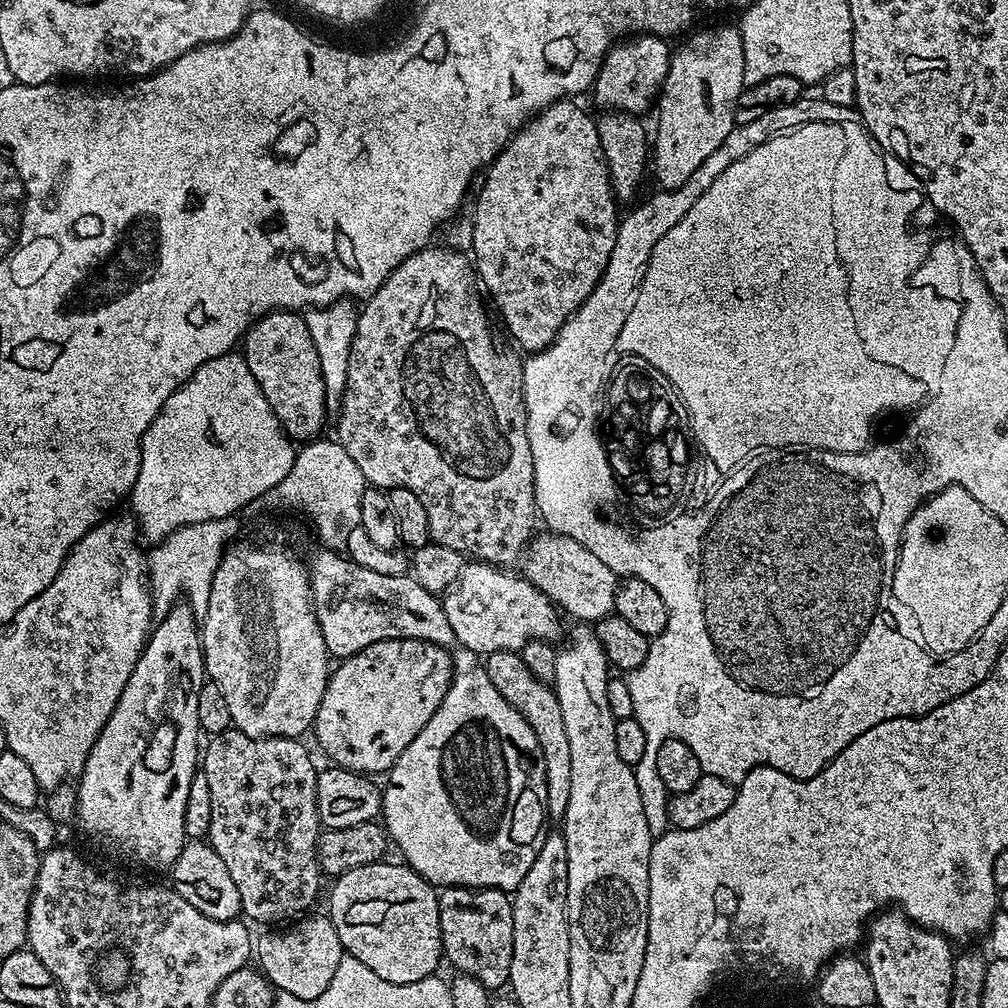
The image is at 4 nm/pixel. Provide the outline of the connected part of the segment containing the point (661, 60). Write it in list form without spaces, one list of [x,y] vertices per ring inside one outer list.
[[[636,34],[613,44],[598,70],[594,85],[596,100],[601,104],[601,109],[644,114],[651,104],[653,107],[670,70],[672,52],[668,44],[667,39],[647,34]]]

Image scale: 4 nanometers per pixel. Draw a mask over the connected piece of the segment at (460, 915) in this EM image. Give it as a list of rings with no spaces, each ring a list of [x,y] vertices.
[[[446,888],[439,893],[442,926],[443,959],[456,967],[457,973],[482,982],[489,990],[504,988],[510,974],[510,958],[514,954],[514,914],[509,893],[496,888]]]

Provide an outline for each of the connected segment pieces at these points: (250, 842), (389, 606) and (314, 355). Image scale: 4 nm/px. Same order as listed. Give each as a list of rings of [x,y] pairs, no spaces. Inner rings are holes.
[[[231,727],[211,737],[202,748],[202,774],[210,785],[207,843],[226,862],[230,878],[238,886],[241,913],[248,915],[249,921],[268,924],[264,926],[276,926],[307,913],[320,892],[322,873],[316,857],[322,831],[316,801],[318,768],[312,765],[311,754],[300,743],[290,736],[254,738]]]
[[[320,550],[312,564],[310,560],[308,583],[312,586],[312,609],[316,611],[329,657],[353,656],[365,644],[373,644],[379,640],[425,640],[445,646],[456,644],[454,630],[450,630],[450,622],[446,622],[443,603],[433,593],[425,590],[411,574],[378,574],[374,570],[366,570],[366,566],[358,566],[339,552]]]
[[[296,310],[268,312],[249,328],[242,341],[242,355],[254,382],[262,386],[270,410],[278,418],[289,438],[296,442],[317,439],[324,428],[324,419],[330,415],[326,402],[326,386],[322,382],[322,365],[318,363],[318,350],[306,330],[303,315]]]

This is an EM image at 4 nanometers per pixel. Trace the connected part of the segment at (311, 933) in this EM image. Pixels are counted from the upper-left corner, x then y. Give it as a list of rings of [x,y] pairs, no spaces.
[[[313,914],[305,915],[290,925],[274,928],[261,937],[258,936],[254,944],[254,956],[260,970],[273,984],[277,991],[284,991],[298,1000],[319,1001],[321,994],[330,984],[334,973],[338,970],[338,965],[341,958],[346,955],[344,947],[341,944],[341,938],[338,937],[338,932],[332,924],[332,920],[327,915],[312,916]]]

